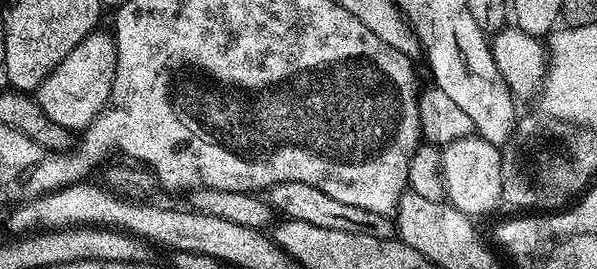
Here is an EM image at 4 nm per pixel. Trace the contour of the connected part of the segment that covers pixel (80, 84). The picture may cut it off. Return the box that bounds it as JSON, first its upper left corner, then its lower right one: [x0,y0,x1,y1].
[34,29,116,133]

